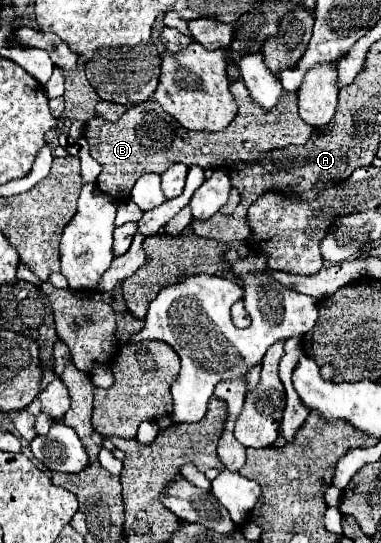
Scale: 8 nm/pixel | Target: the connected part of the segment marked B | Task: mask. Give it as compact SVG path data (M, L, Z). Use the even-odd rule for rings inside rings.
M231 82L231 92L237 100L239 106L239 114L235 116L235 120L221 132L189 132L187 128L183 128L171 114L167 114L163 110L163 106L155 100L147 100L143 104L135 104L131 106L117 122L105 122L103 118L95 116L85 124L85 138L91 146L91 156L101 164L101 174L97 178L97 186L111 194L117 202L127 202L133 184L137 182L139 176L143 174L163 174L169 166L181 162L185 166L201 166L201 168L227 168L231 166L231 162L243 160L243 162L251 162L251 160L259 160L265 156L265 152L275 150L275 148L283 148L289 144L305 144L313 132L313 126L309 126L307 122L301 120L299 112L297 112L297 94L287 94L283 90L283 94L279 96L277 106L273 106L271 110L263 110L259 104L253 102L253 98L249 96L249 90L243 82Z

